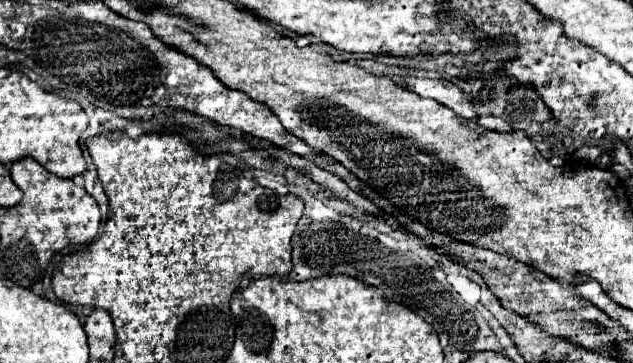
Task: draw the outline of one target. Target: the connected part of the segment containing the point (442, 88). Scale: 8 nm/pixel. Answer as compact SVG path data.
M405 77L407 89L415 91L421 97L429 97L439 101L441 105L453 109L457 115L477 121L479 115L475 111L473 101L451 81L435 81L435 79L415 79L415 77Z

